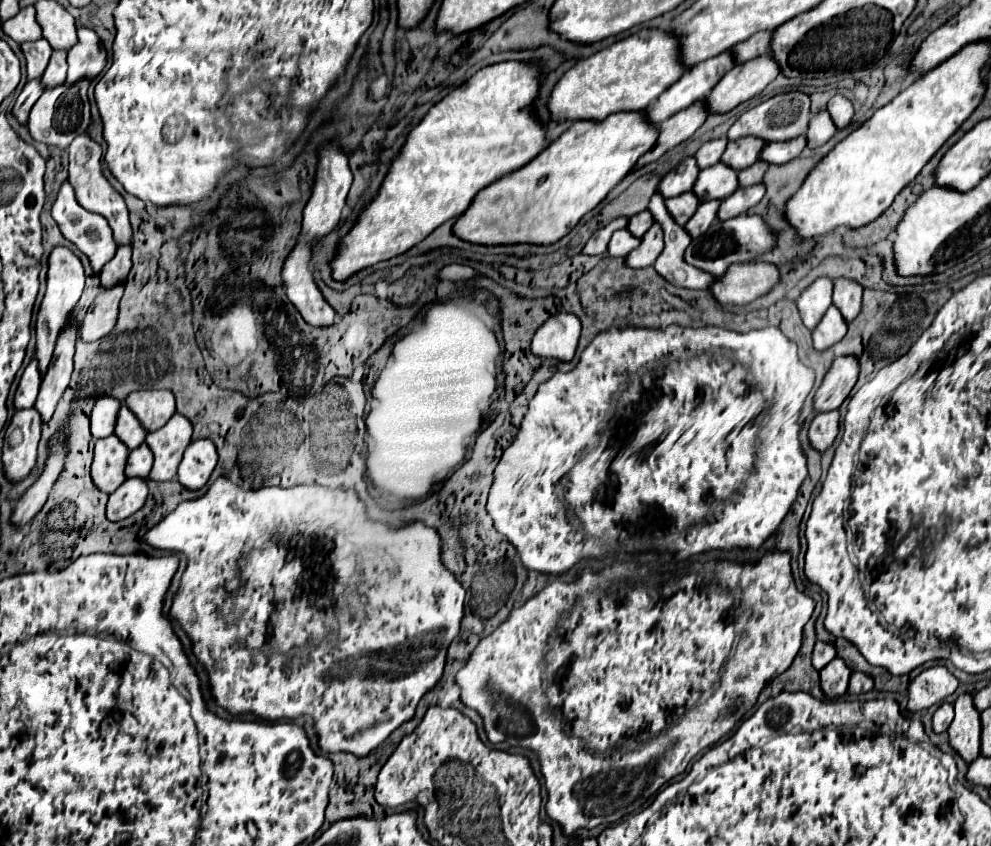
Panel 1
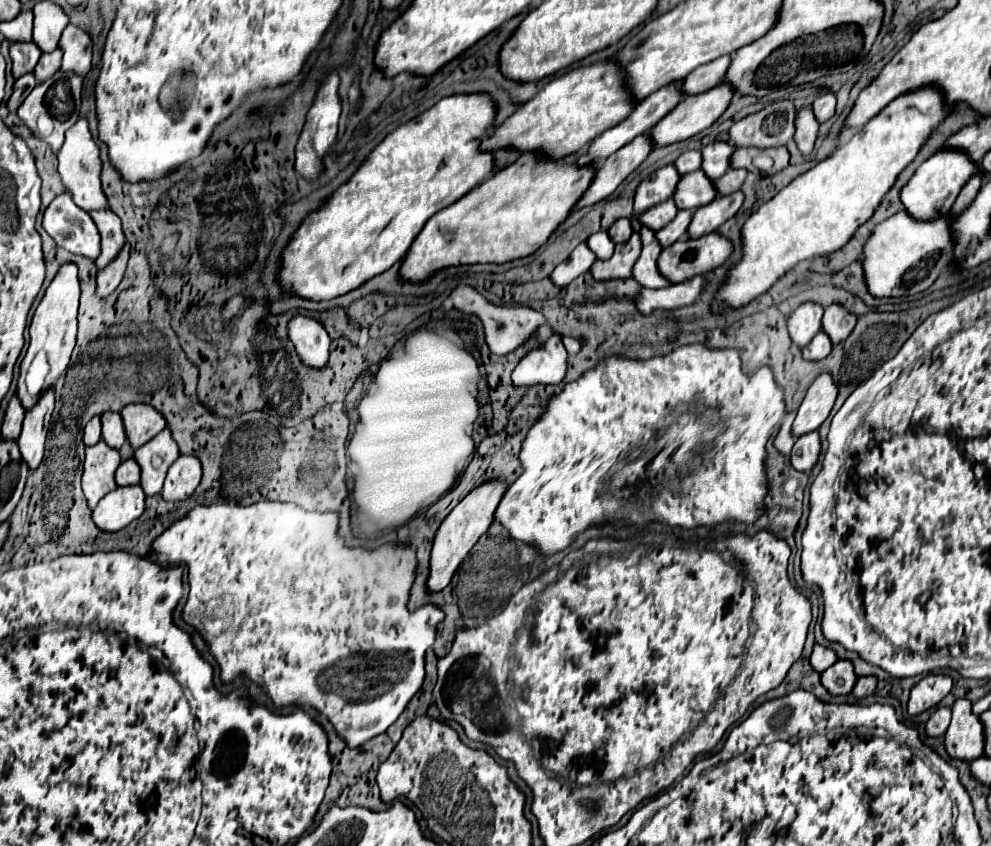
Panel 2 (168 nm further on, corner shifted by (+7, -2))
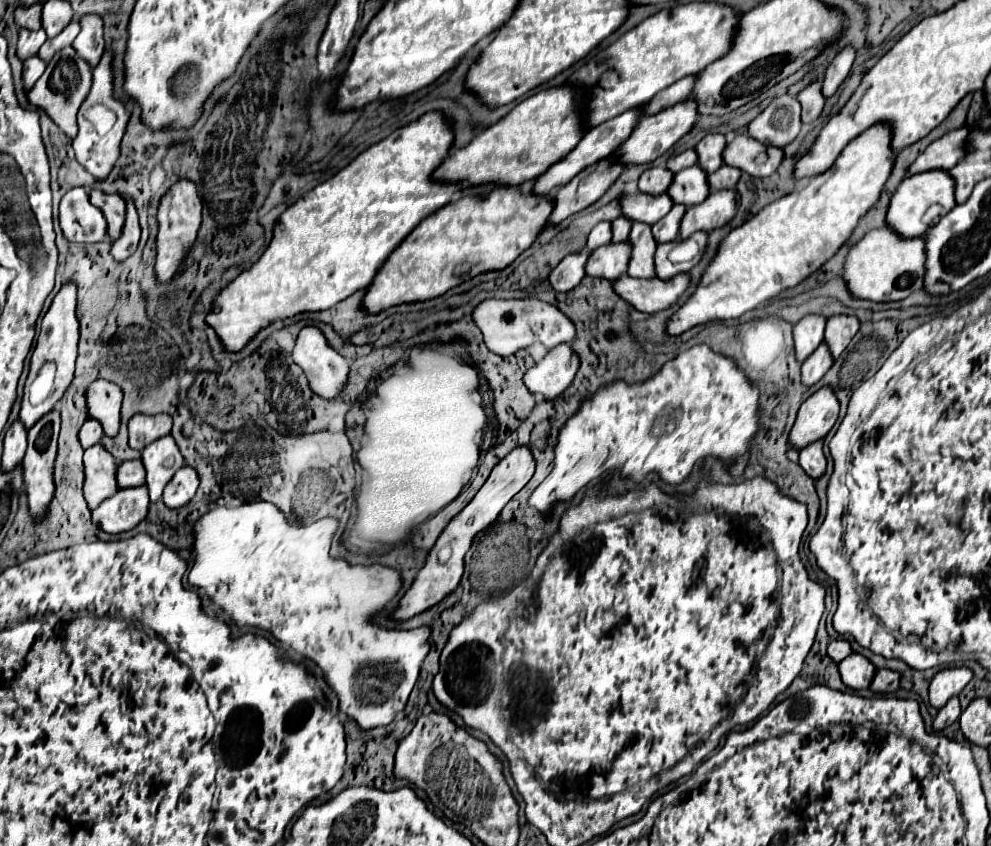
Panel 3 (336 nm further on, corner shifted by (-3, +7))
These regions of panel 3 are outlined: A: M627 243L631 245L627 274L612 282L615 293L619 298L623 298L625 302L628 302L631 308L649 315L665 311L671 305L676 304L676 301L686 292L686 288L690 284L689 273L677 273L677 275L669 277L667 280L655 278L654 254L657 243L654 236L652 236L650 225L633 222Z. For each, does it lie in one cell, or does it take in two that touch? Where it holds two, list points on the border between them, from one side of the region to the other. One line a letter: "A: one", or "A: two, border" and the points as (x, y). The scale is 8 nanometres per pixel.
A: two, border (626, 274), (644, 279), (654, 278)

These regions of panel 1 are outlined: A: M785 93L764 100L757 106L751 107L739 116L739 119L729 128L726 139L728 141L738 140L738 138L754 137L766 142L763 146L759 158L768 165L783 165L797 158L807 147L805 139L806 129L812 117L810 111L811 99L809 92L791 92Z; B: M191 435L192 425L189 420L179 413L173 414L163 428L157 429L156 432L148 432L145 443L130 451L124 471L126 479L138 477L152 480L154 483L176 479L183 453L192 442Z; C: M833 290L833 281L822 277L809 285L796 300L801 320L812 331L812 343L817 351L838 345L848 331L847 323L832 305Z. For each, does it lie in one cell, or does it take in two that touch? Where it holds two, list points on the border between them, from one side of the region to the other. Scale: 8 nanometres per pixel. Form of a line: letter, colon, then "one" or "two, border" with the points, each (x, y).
A: two, border (803, 135), (784, 139), (766, 143)
B: two, border (145, 442), (153, 457), (148, 478)
C: two, border (832, 305), (826, 310), (812, 331)

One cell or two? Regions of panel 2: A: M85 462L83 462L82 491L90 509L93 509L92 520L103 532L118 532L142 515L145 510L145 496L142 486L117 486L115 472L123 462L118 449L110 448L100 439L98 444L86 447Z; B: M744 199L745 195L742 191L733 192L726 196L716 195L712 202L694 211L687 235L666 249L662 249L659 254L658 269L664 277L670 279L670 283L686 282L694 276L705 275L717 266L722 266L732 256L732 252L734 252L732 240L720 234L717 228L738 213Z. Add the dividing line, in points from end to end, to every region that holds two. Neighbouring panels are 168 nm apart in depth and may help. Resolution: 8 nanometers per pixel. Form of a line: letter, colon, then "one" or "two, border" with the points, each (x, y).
A: two, border (117, 486), (104, 496), (92, 508)
B: two, border (716, 231), (712, 230), (698, 237), (687, 235)

